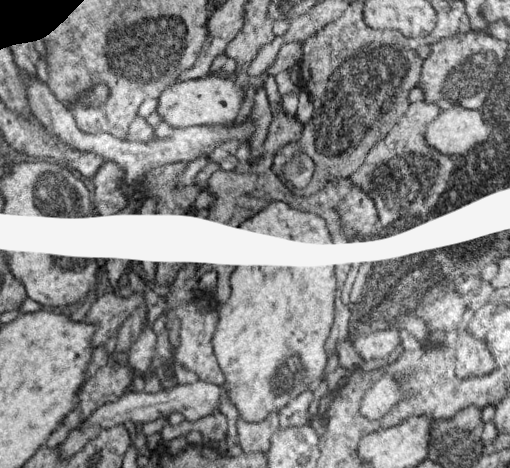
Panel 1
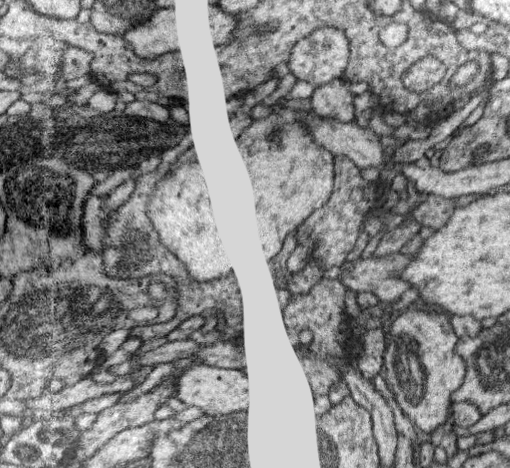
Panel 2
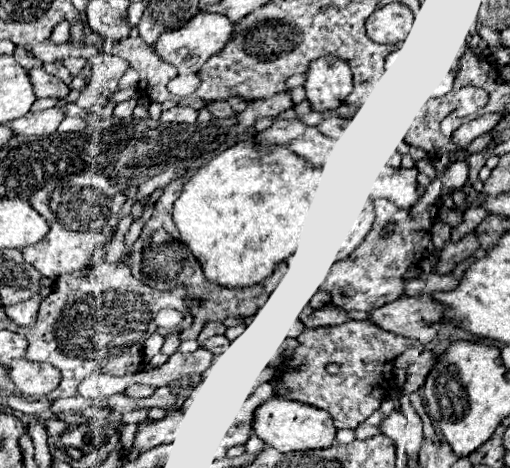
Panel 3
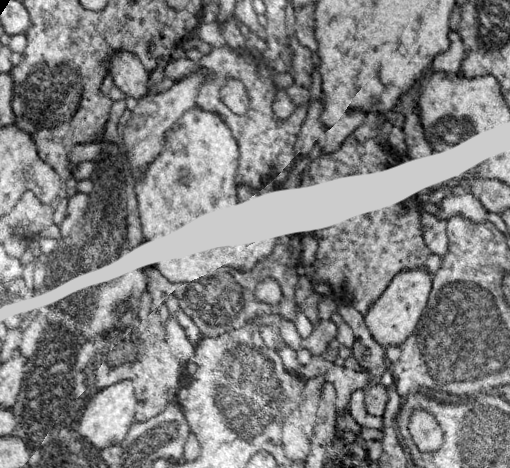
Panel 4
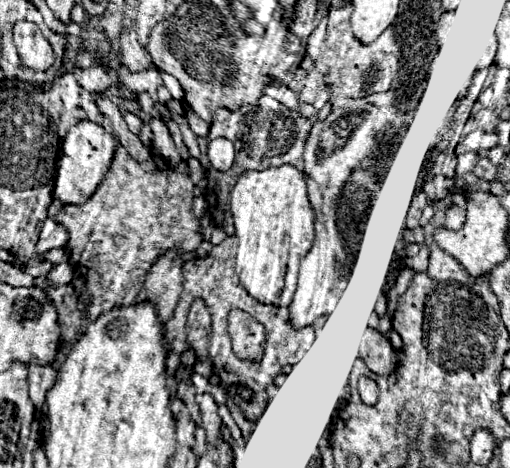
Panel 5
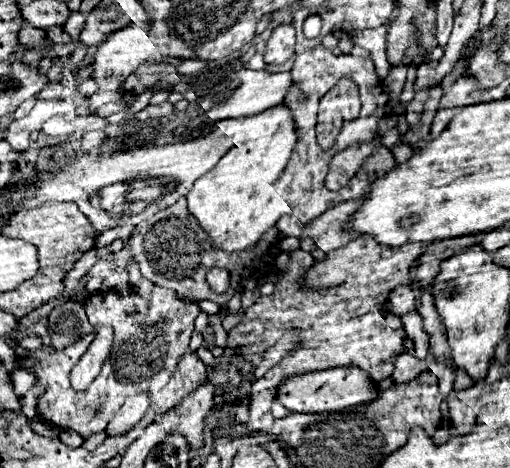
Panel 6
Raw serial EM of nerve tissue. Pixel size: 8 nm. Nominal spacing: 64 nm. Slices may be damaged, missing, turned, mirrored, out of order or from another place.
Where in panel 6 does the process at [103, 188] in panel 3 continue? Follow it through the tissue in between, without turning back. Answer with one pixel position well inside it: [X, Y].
[61, 232]

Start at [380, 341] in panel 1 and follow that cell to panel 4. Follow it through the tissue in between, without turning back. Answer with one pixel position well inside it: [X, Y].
[77, 205]

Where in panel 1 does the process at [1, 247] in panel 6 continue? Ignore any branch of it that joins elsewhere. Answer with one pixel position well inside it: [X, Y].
[453, 131]

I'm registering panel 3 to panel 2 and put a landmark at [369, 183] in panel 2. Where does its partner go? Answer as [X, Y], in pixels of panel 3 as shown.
[411, 229]

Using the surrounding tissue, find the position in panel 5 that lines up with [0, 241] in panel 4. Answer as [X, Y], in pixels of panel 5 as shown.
[477, 180]

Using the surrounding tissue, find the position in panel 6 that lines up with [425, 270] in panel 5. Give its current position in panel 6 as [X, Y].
[183, 54]

